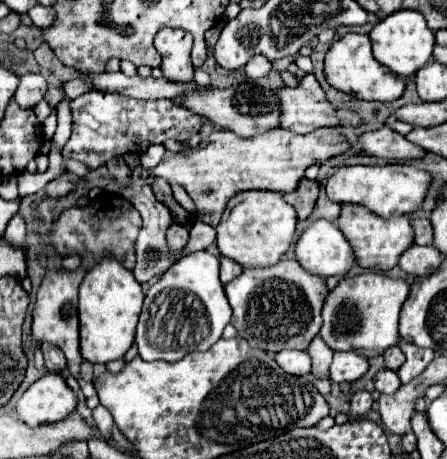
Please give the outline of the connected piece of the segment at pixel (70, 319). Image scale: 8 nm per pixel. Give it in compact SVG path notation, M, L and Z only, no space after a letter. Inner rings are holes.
M85 269L75 271L47 271L39 291L37 301L33 307L33 337L39 343L51 343L59 347L67 357L67 369L73 377L79 375L79 365L83 363L81 351L79 351L79 319L77 319L77 289L83 281Z

